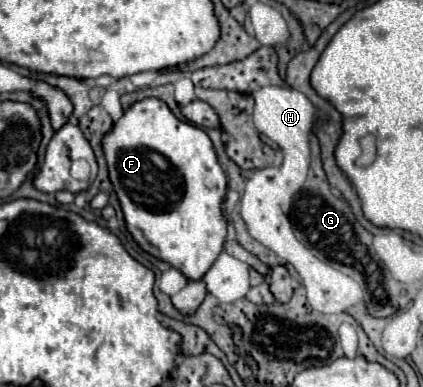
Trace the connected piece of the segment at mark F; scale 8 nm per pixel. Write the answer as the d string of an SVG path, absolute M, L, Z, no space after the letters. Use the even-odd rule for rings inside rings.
M146 98L132 104L112 126L104 138L104 154L128 232L134 236L134 240L148 254L180 270L188 280L200 280L222 252L228 228L222 210L228 180L218 164L208 134L190 122L178 120L162 100Z

